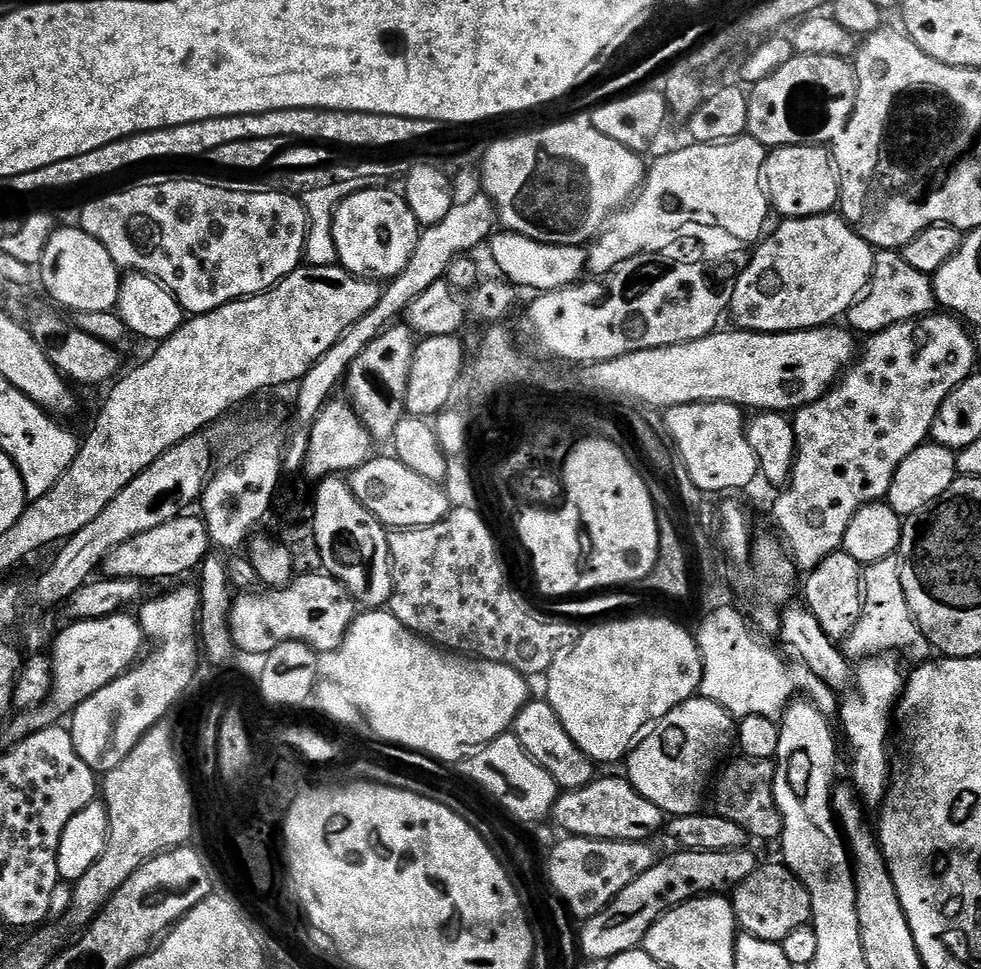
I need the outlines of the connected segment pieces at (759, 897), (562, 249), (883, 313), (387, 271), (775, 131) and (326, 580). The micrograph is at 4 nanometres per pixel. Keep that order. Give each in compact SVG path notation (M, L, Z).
M783 863L757 866L750 875L737 886L730 896L732 908L736 912L736 923L747 935L777 942L786 938L790 930L809 923L812 919L810 894L802 882Z
M500 230L487 241L486 248L492 251L492 260L501 277L517 289L529 288L532 294L553 292L559 288L570 288L585 275L588 252L583 247L558 246L534 242L520 234Z
M877 251L876 264L872 267L872 276L868 279L868 287L848 307L847 327L857 333L871 334L886 330L895 324L904 324L907 320L920 320L937 307L936 291L932 282L932 276L914 270L914 266L909 266L906 258L899 251Z
M391 187L362 190L346 198L338 206L333 218L333 238L337 244L339 267L365 280L387 282L393 280L414 254L422 226L410 210L407 199Z
M794 54L786 66L774 70L770 78L751 85L748 92L748 131L765 149L784 148L790 146L810 146L819 148L837 141L846 130L852 117L856 101L856 70L847 59L841 56L822 54Z
M318 571L309 576L296 576L286 588L262 590L257 596L237 595L232 601L232 633L237 649L257 658L267 656L270 650L274 650L274 646L287 640L308 644L317 654L332 654L339 648L346 630L357 615L358 605L348 591L334 577Z

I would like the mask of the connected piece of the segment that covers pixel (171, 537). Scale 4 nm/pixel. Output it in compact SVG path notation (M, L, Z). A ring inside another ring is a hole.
M185 514L154 530L146 530L108 554L102 568L109 577L138 578L145 582L168 580L171 576L195 573L210 555L208 528L199 515Z

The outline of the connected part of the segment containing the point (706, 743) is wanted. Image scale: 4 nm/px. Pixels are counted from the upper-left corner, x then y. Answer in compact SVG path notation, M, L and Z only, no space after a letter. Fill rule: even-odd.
M697 694L647 729L643 739L626 757L626 778L642 798L650 798L650 802L669 817L694 814L701 811L706 789L731 744L733 747L734 717L716 702Z

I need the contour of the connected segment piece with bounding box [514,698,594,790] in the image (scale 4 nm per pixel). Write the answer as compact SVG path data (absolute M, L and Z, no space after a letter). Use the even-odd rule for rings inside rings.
M529 699L524 709L516 715L514 734L518 742L522 742L526 754L530 754L530 758L534 758L534 762L538 762L538 766L542 766L542 770L546 770L546 774L550 774L561 789L581 788L594 778L591 758L574 746L574 738L566 734L566 726L562 726L558 714L554 714L554 706L550 706L547 699Z

